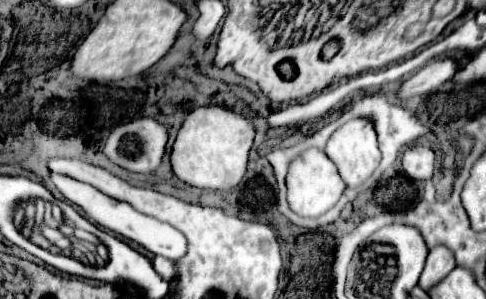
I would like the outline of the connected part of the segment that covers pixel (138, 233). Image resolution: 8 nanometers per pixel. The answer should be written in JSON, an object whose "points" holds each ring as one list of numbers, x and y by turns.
{"points":[[60,176,56,180,56,186,60,188,62,196,84,208,84,212,100,226,112,230,114,234,118,236,124,236,136,244,140,244,142,248,150,250,152,254,158,254,158,256,164,256,164,258,170,258,170,260,176,260,176,258,182,258,186,254,186,238,182,232,178,232,174,226,166,224,166,222,160,222,156,218,150,218,146,214,140,214,138,210,134,210,128,202,120,202,120,200,114,200,106,194,102,194,100,190,96,190,94,186,88,186,88,184,82,184,78,180,72,180,72,178,66,178,66,176]]}

